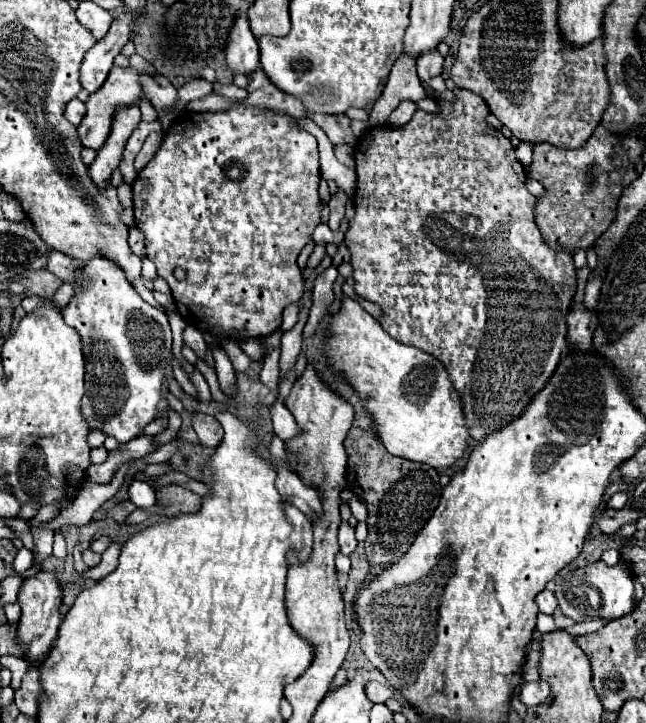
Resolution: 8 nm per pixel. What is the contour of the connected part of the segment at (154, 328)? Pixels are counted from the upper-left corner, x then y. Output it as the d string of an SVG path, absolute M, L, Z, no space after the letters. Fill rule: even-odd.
M95 257L95 259L91 259L91 261L85 265L85 271L81 271L81 277L83 277L83 289L81 289L81 287L77 289L75 297L67 303L67 307L65 307L65 311L63 311L65 323L71 325L73 329L77 329L77 331L81 333L81 339L83 339L83 353L85 353L85 367L87 367L87 371L85 371L85 397L83 397L81 413L83 413L83 417L87 419L89 431L101 431L101 433L105 433L105 435L115 437L119 443L127 443L127 441L131 441L133 437L141 435L143 429L157 417L157 405L159 405L159 401L161 401L161 383L163 383L163 379L165 379L165 369L169 367L169 361L171 361L171 357L173 357L173 353L171 353L171 327L169 327L167 315L165 315L161 309L157 309L157 307L149 305L147 301L143 301L143 299L137 295L137 291L131 287L131 283L125 279L125 273L123 273L115 263L111 263L111 261L107 261L107 259L101 259L101 257Z

